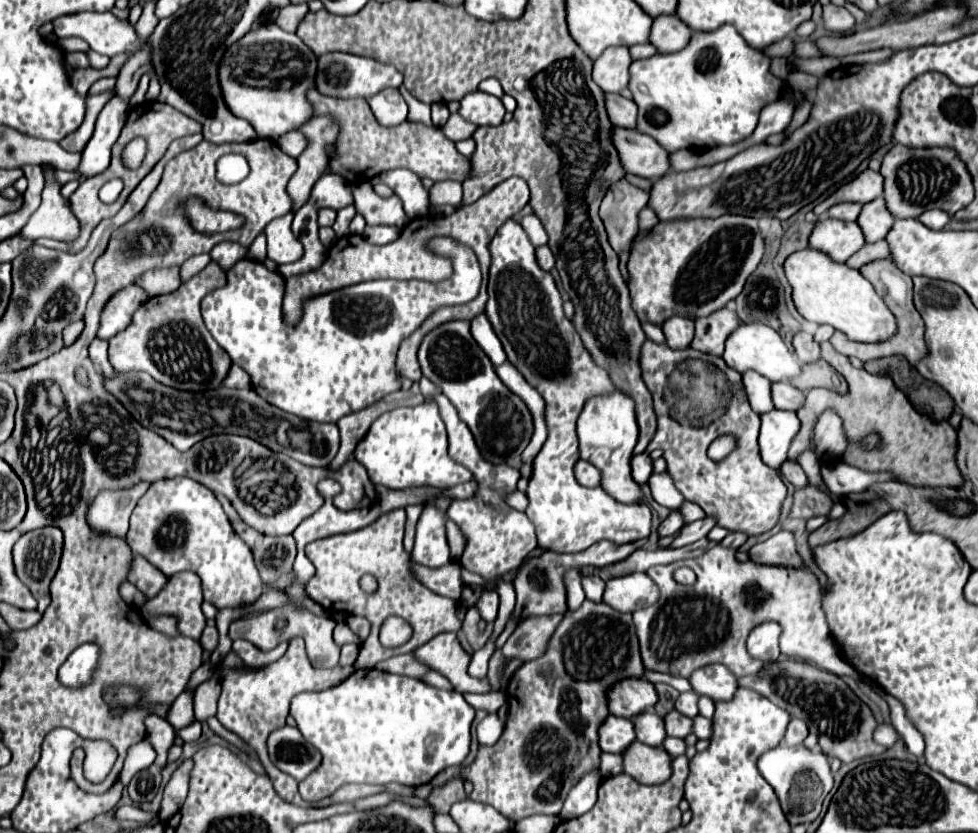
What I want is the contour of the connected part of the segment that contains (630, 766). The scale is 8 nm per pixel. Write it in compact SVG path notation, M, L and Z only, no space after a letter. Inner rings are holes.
M633 742L625 748L623 772L641 784L663 784L671 776L671 756L663 748L651 748L643 742Z

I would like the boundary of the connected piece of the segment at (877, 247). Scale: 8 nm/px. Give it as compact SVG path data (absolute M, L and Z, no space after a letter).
M879 240L879 242L873 242L873 244L865 242L865 246L863 246L859 252L855 252L855 254L847 260L847 264L849 264L851 268L861 268L863 264L867 264L867 262L871 262L871 260L879 260L879 258L891 258L891 256L889 256L887 240Z

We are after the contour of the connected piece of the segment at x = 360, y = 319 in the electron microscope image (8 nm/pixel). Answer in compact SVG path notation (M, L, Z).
M239 260L235 262L229 270L227 270L227 284L221 288L211 290L203 300L201 300L201 314L205 320L207 330L213 334L213 338L217 340L217 344L231 356L233 364L241 366L249 376L251 376L251 388L269 404L295 414L303 420L315 420L315 422L337 422L341 416L357 412L361 408L367 408L369 404L381 400L383 396L397 392L401 388L401 378L397 374L395 368L395 356L397 356L397 348L401 344L401 340L405 340L407 336L411 336L427 316L431 316L435 310L443 308L443 306L451 306L451 276L447 280L441 282L421 282L421 280L371 280L371 282L359 282L341 290L333 290L329 294L319 294L319 296L311 296L303 300L303 316L295 326L289 326L283 320L283 294L285 294L285 278L279 272L269 270L265 264L257 262L257 260Z

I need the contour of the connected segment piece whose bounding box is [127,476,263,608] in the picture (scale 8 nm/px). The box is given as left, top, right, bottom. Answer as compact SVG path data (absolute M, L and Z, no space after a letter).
M177 476L149 486L133 510L127 544L165 576L183 570L197 574L203 598L217 608L253 602L263 592L263 582L259 580L251 550L233 532L213 492L191 478Z

